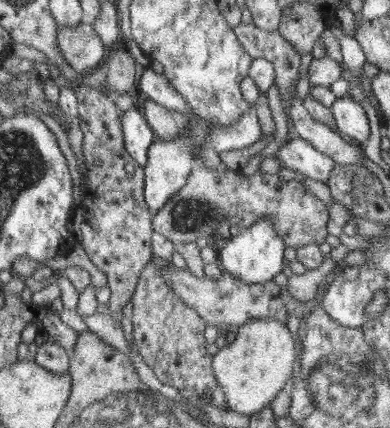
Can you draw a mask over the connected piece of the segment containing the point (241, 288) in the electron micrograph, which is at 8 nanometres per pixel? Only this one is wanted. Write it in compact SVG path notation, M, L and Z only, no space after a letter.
M173 264L161 267L165 282L168 282L169 286L200 314L206 325L226 323L228 326L240 326L251 319L273 317L288 326L288 314L291 310L285 305L283 290L276 282L270 280L266 283L248 284L236 279L231 273L222 273L218 280L212 280L207 276L194 276L188 269L177 268Z

